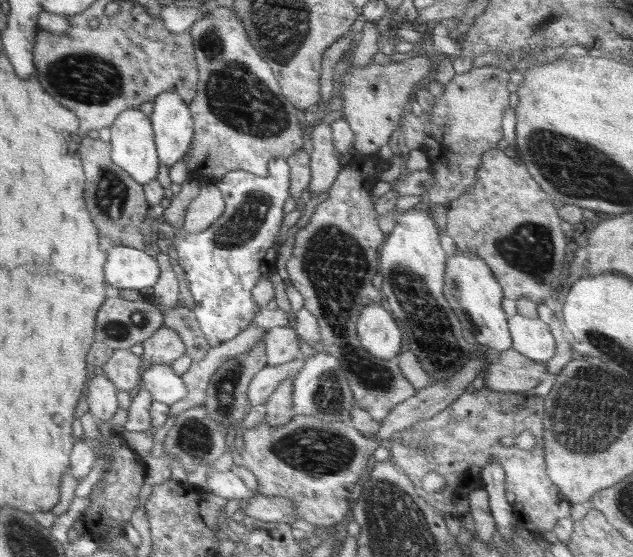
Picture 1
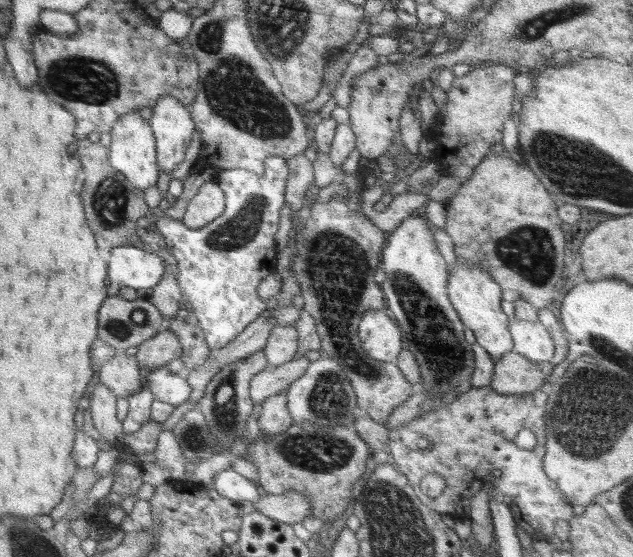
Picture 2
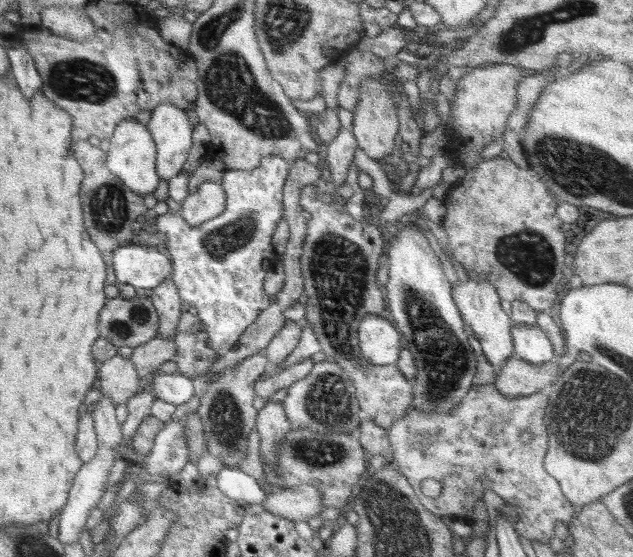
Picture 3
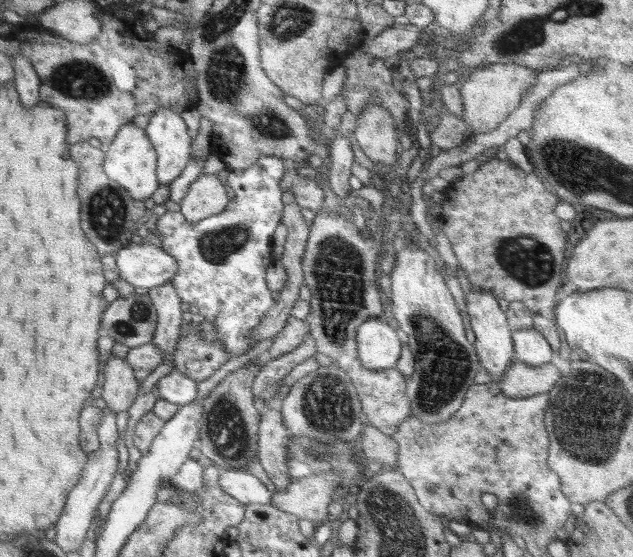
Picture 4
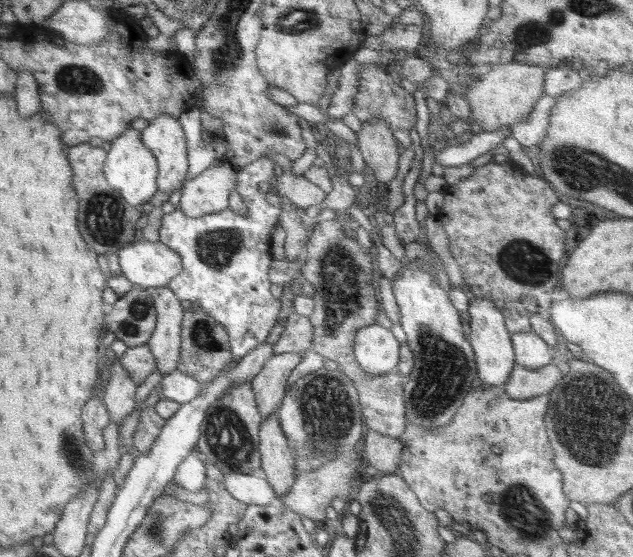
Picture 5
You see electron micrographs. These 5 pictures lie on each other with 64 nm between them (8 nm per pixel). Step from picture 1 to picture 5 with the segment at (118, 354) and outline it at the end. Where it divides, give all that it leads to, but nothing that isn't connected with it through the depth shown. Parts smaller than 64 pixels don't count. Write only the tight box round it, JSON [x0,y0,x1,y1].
[101,361,138,425]

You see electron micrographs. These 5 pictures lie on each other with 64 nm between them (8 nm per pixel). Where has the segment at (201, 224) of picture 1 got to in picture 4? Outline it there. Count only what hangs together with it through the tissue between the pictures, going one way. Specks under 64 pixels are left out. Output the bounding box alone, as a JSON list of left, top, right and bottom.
[179,174,230,222]

